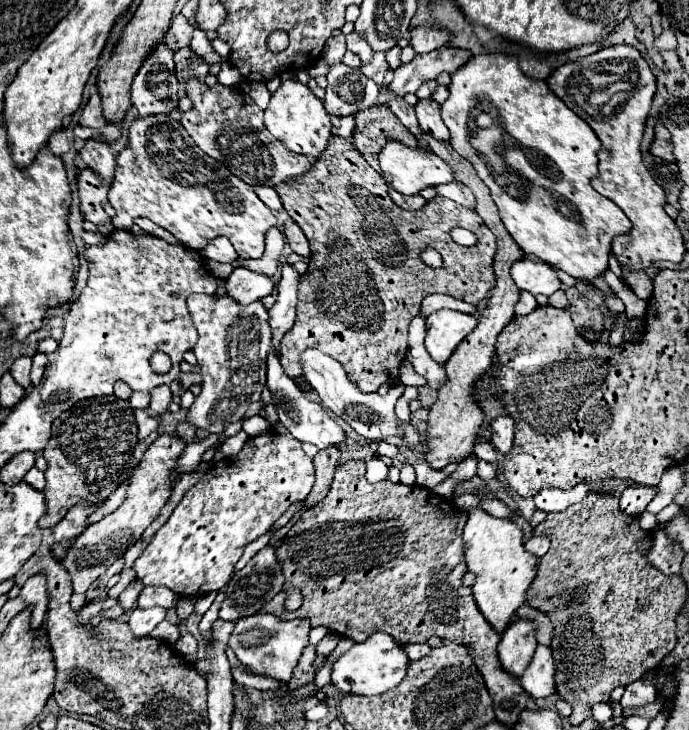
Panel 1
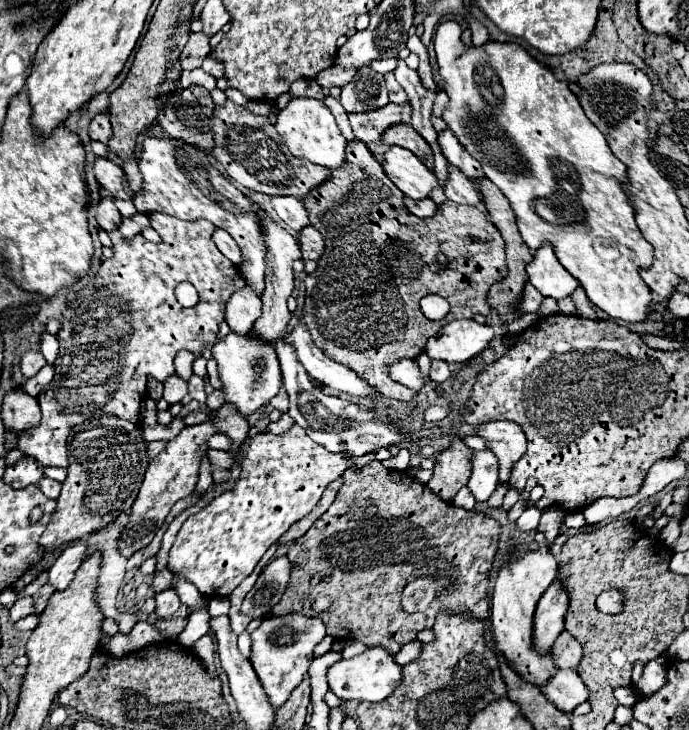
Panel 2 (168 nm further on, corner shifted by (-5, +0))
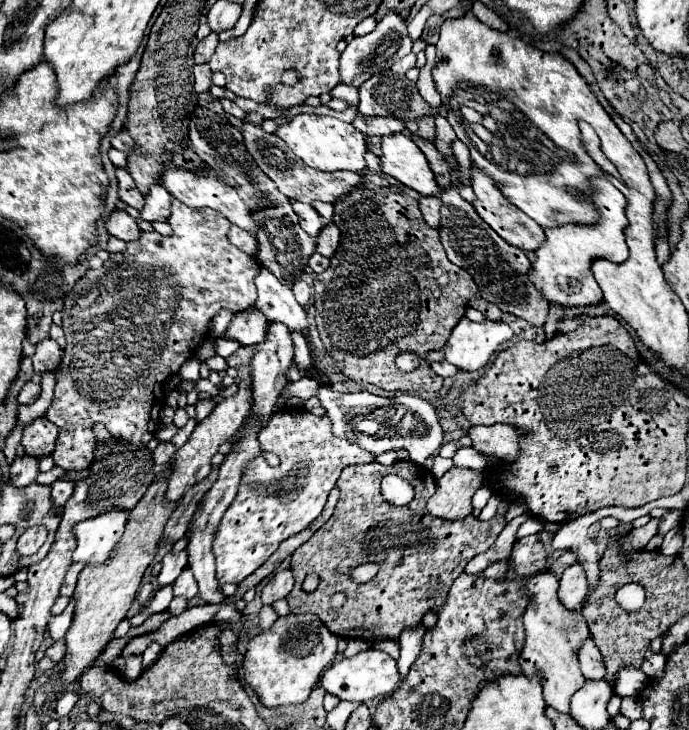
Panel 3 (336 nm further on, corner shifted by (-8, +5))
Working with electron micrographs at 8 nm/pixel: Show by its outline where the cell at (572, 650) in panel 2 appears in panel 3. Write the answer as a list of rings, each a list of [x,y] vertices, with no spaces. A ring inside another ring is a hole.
[[[587,639],[581,645],[577,659],[579,659],[579,669],[587,679],[603,679],[605,677],[601,653],[599,653],[599,649],[595,649],[595,643],[591,639]]]

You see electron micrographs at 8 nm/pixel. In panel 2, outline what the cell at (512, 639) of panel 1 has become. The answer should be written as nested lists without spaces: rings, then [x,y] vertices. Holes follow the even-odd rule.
[[[552,582],[538,602],[534,614],[534,644],[536,650],[548,650],[564,630],[564,614],[568,610],[568,590],[560,582]]]

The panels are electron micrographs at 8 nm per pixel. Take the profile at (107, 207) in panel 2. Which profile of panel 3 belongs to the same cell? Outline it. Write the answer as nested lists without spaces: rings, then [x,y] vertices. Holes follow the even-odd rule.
[[[115,209],[111,213],[111,217],[107,219],[107,231],[123,241],[135,241],[135,237],[139,235],[139,227],[135,219],[123,209]]]

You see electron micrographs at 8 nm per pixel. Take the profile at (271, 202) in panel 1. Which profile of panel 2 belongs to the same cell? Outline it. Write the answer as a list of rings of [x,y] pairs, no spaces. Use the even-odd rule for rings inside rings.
[[[274,196],[272,198],[274,210],[276,214],[286,222],[286,226],[290,226],[294,232],[300,232],[304,226],[310,224],[308,220],[308,212],[302,204],[302,200],[292,198],[292,196]]]

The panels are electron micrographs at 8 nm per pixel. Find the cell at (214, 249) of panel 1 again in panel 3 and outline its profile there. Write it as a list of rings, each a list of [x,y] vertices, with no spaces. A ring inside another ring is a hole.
[[[235,225],[229,229],[227,237],[229,237],[229,243],[231,243],[231,245],[239,247],[239,249],[245,251],[245,253],[253,253],[253,251],[257,249],[257,239],[255,239],[253,235],[249,235],[247,231],[235,227]]]

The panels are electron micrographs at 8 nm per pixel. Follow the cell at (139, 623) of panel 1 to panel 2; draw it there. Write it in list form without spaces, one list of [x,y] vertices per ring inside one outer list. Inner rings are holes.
[[[168,588],[160,594],[156,594],[156,618],[172,618],[174,612],[180,608],[180,598],[174,588]]]

